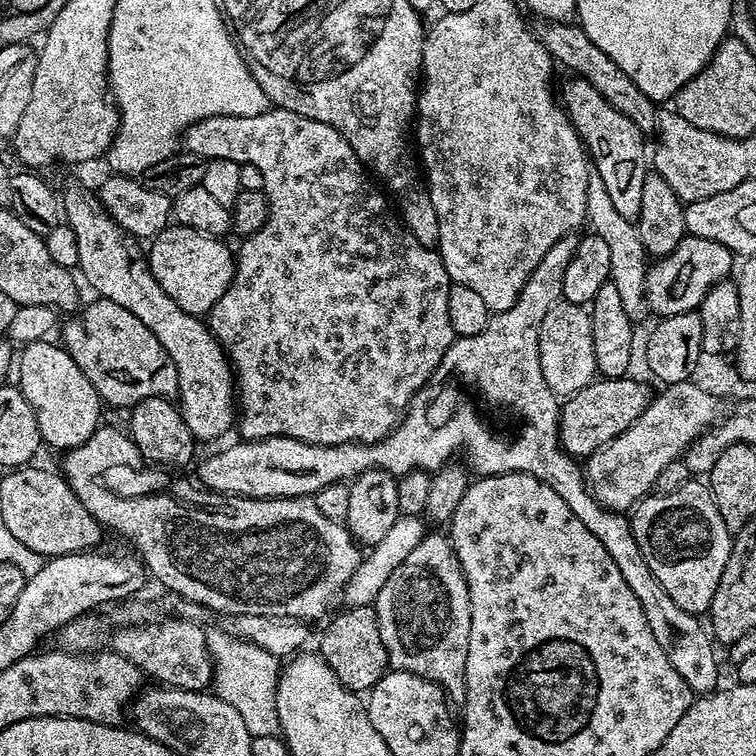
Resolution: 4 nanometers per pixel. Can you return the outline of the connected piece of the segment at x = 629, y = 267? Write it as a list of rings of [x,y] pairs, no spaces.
[[[589,171],[588,185],[586,186],[586,224],[587,227],[597,236],[606,242],[610,249],[610,274],[609,281],[618,289],[618,294],[622,298],[622,306],[626,314],[633,322],[640,322],[650,316],[650,309],[646,302],[646,274],[650,267],[650,257],[646,249],[642,246],[642,234],[635,226],[635,223],[626,218],[622,218],[622,213],[610,199],[610,194],[606,190],[606,182],[596,171]]]

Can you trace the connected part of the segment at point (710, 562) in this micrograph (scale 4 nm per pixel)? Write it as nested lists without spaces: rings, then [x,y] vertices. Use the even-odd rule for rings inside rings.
[[[689,482],[678,490],[663,494],[649,494],[635,505],[630,523],[632,533],[646,558],[646,566],[662,582],[662,590],[693,614],[704,614],[712,607],[714,592],[722,582],[726,562],[734,539],[712,497],[707,483]]]

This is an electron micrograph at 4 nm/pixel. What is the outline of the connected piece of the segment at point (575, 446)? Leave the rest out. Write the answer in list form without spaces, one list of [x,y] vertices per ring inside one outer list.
[[[597,378],[563,401],[560,409],[560,444],[572,456],[587,458],[622,434],[648,408],[650,391],[633,378]]]

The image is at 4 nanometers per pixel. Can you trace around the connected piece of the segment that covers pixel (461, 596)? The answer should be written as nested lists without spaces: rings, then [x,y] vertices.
[[[425,535],[406,562],[386,578],[386,586],[378,590],[375,602],[378,618],[378,634],[382,634],[382,646],[386,646],[389,669],[397,672],[417,672],[443,688],[444,695],[453,705],[463,705],[466,694],[466,650],[470,650],[470,590],[462,566],[452,549],[447,535]]]

